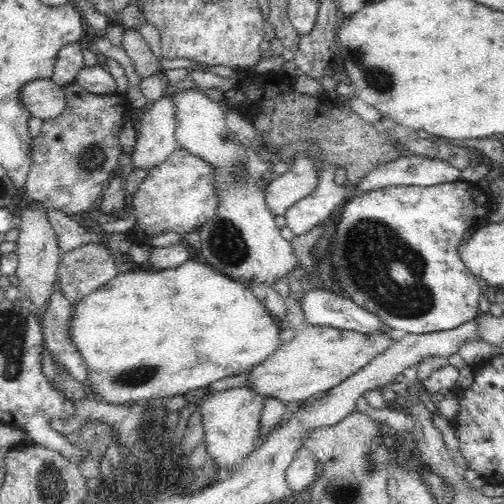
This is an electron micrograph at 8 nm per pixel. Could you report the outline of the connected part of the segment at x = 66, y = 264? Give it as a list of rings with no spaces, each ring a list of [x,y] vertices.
[[[90,243],[62,256],[57,282],[73,306],[119,275],[110,251],[106,243]]]

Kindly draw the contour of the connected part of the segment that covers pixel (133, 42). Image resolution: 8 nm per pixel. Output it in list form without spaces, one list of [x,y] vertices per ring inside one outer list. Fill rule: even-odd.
[[[136,27],[126,29],[119,44],[132,59],[135,71],[140,78],[161,73],[159,57],[148,48],[148,44],[142,35],[136,31]]]

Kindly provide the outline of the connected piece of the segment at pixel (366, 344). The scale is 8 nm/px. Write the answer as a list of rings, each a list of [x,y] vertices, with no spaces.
[[[310,324],[290,342],[280,345],[264,362],[248,372],[248,386],[262,399],[278,399],[289,408],[311,401],[315,394],[327,392],[392,344],[393,339],[378,333],[364,334],[322,324]]]

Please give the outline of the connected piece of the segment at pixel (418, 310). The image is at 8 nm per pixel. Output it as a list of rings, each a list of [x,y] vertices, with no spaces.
[[[462,180],[428,187],[388,186],[386,189],[370,191],[364,195],[352,197],[344,203],[342,214],[338,215],[336,228],[334,228],[332,236],[330,236],[332,242],[328,246],[328,256],[326,256],[328,264],[332,266],[330,280],[360,308],[375,314],[384,324],[387,324],[389,328],[394,328],[394,330],[404,330],[404,332],[410,334],[428,334],[452,330],[459,327],[460,324],[468,322],[468,320],[476,319],[479,316],[478,295],[480,294],[480,287],[478,287],[478,277],[472,274],[462,263],[458,247],[466,232],[472,231],[476,226],[485,222],[486,216],[491,212],[492,198],[491,194],[482,192],[478,184]]]

